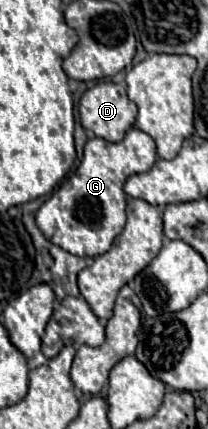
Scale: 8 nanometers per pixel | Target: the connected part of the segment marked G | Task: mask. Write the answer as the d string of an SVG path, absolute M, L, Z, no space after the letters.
M131 128L117 144L103 138L87 140L85 156L79 168L39 208L39 230L49 242L79 258L95 258L99 254L105 254L125 226L125 180L133 174L147 172L155 160L157 152L153 138L137 128Z

